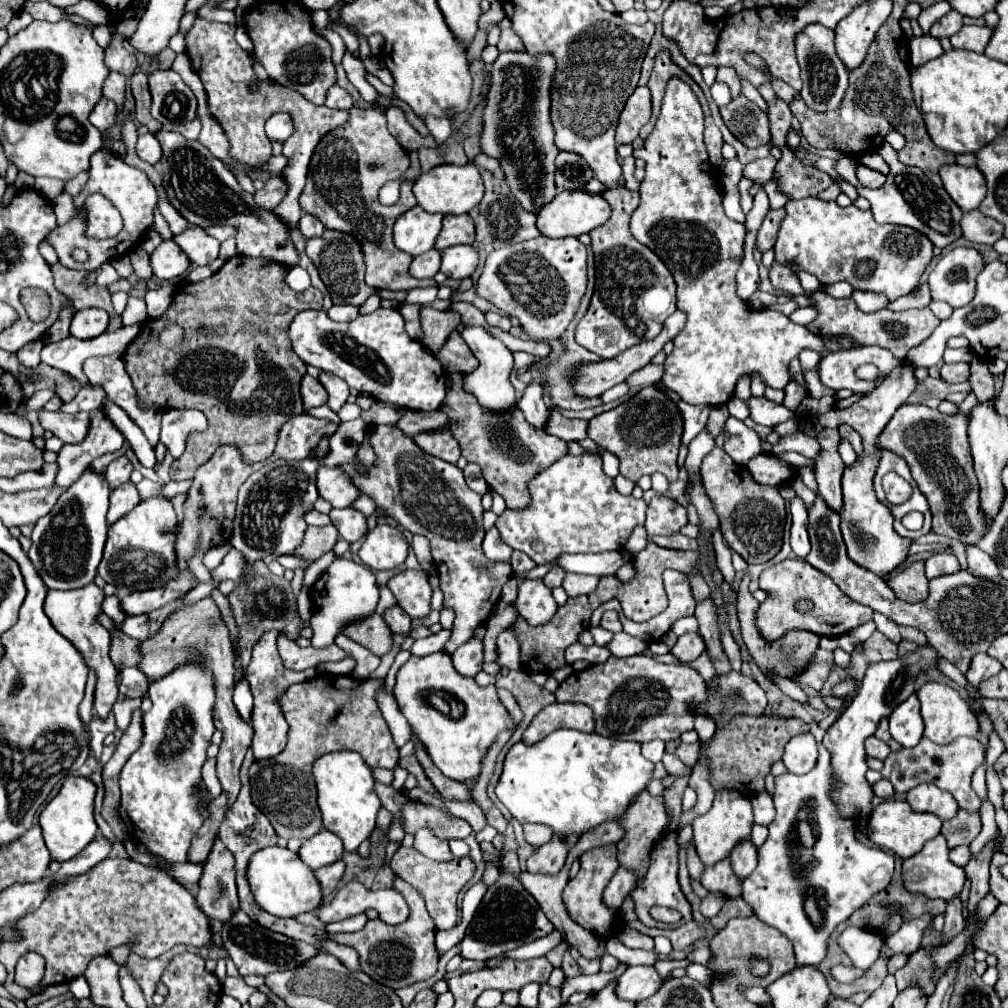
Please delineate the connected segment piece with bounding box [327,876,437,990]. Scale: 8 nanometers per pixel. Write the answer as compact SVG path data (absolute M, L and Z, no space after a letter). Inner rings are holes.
M396 876L393 888L403 894L409 910L409 920L399 926L383 924L379 918L367 920L363 930L353 934L327 934L333 942L351 946L357 950L361 968L367 976L371 976L379 984L387 984L391 990L429 980L437 972L437 950L435 950L435 934L437 928L424 906L424 899L416 889Z

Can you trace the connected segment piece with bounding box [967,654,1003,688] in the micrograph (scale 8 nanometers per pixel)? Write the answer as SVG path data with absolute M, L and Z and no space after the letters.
M979 654L975 656L975 660L971 660L971 668L967 670L967 680L977 688L979 682L989 680L991 676L995 676L1003 666L999 664L999 660L991 658L989 654Z

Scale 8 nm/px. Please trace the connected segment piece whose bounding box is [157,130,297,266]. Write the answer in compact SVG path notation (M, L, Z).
M157 132L163 148L163 186L169 202L195 226L229 224L237 228L237 250L241 256L267 258L279 264L297 264L297 252L289 242L289 228L267 210L259 210L251 194L243 192L237 178L197 140L189 142L179 132Z

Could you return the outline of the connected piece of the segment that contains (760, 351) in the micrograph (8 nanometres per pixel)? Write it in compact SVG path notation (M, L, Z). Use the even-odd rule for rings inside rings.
M671 78L667 84L667 92L663 98L661 116L655 124L655 130L645 140L645 144L633 152L635 158L645 160L645 180L641 182L641 202L637 210L631 216L631 234L651 248L671 270L675 284L677 284L677 308L687 314L685 328L677 334L673 340L675 348L671 356L665 358L665 374L661 382L675 390L681 400L687 404L705 404L705 406L717 406L731 400L737 382L743 376L761 376L763 384L769 388L785 388L789 382L789 362L799 356L803 348L817 350L823 360L819 364L819 376L823 384L827 384L833 390L849 388L851 392L871 392L875 390L887 374L893 370L893 366L899 364L897 358L885 348L879 346L863 346L855 350L843 350L843 352L827 352L821 338L815 336L815 332L807 330L805 326L793 324L785 314L775 312L771 308L755 310L745 300L737 296L737 284L735 274L739 270L739 264L743 260L743 246L745 246L745 224L739 224L725 216L721 206L719 188L719 176L715 176L715 168L709 164L707 148L703 142L703 110L693 94L693 90L679 78ZM861 364L875 364L879 368L879 376L873 382L859 380L855 374L855 368Z

